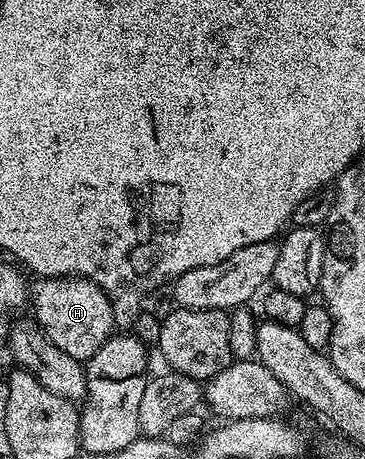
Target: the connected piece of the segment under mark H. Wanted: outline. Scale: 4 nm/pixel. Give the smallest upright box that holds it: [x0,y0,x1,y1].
[33,277,117,363]

